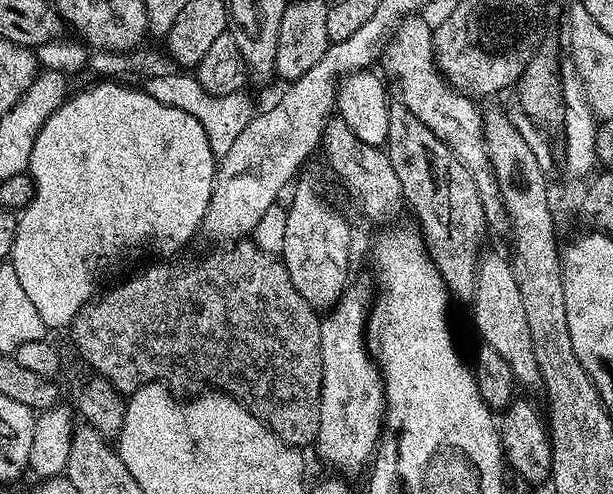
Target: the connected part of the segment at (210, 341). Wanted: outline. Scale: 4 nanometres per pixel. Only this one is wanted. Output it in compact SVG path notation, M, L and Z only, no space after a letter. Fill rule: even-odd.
M237 240L226 250L217 250L214 254L206 256L202 262L194 264L190 270L177 274L173 278L173 270L169 266L149 266L142 274L126 280L122 286L113 286L109 291L98 293L92 300L86 302L81 311L73 317L71 331L73 330L73 342L81 353L81 358L89 362L88 369L96 372L100 377L106 378L114 389L122 396L128 396L147 382L169 380L176 370L189 369L197 378L210 382L210 387L218 391L232 395L238 402L254 414L260 422L272 430L279 440L294 448L305 448L317 437L319 428L319 404L321 403L321 389L323 388L323 356L321 355L321 318L318 311L314 310L307 300L295 290L295 284L291 284L291 276L287 276L287 268L276 253L269 253L259 248L252 240Z

